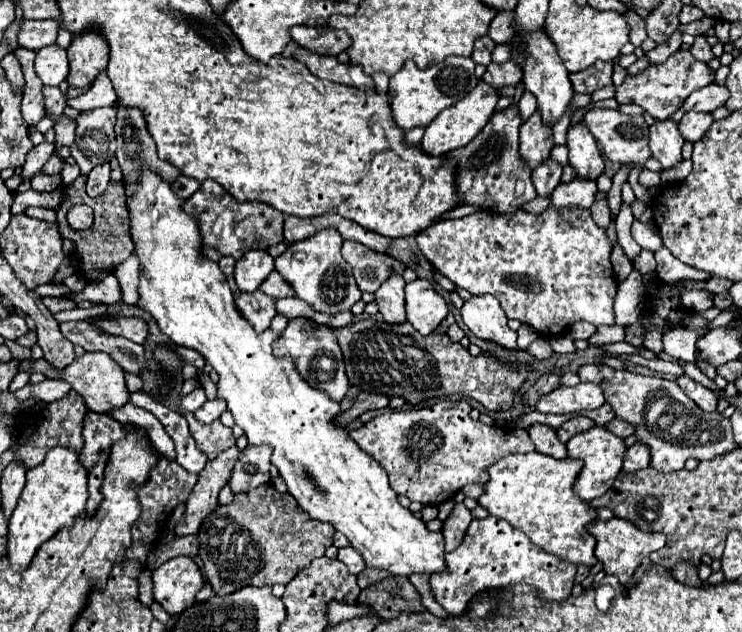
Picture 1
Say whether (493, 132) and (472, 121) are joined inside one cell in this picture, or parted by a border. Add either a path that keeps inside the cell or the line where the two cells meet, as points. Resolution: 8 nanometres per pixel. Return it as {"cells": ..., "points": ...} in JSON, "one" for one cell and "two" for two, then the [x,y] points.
{"cells":"two","points":[[446,155],[457,148],[462,148],[469,144],[496,112]]}

